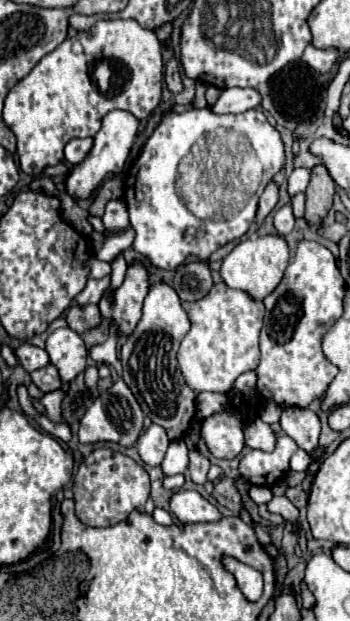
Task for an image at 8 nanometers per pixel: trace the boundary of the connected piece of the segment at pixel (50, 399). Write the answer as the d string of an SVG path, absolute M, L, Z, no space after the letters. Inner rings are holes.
M54 391L54 393L46 393L42 399L42 405L46 407L46 415L52 423L60 423L62 421L62 401L64 395L62 391Z

